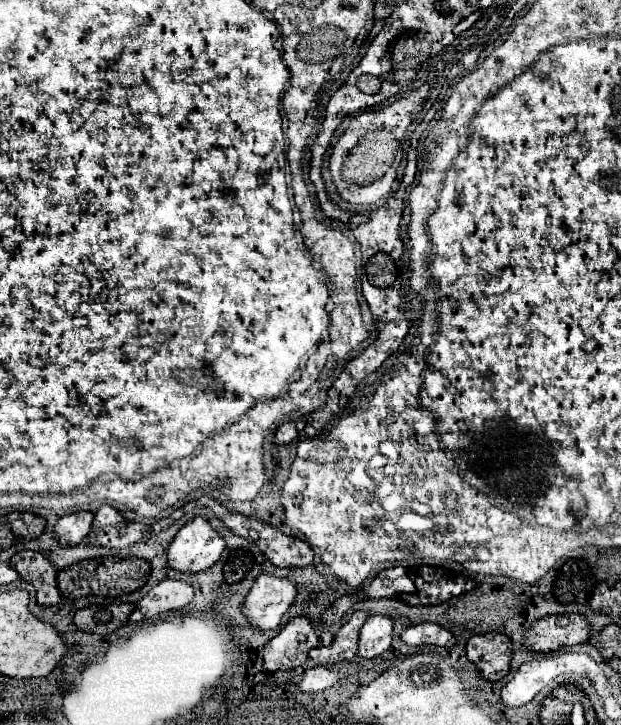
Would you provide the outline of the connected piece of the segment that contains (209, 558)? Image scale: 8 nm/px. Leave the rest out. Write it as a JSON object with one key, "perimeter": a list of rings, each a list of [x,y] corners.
{"perimeter":[[[194,518],[170,542],[166,566],[178,572],[202,572],[220,558],[222,550],[224,540],[212,530],[206,518]]]}

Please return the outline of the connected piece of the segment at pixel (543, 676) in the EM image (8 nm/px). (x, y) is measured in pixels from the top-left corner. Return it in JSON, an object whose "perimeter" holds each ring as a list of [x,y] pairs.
{"perimeter":[[[576,652],[524,662],[514,672],[512,682],[508,680],[502,686],[500,702],[504,706],[524,706],[560,674],[576,672],[580,676],[588,676],[588,664],[594,664],[594,660],[586,654],[576,654]]]}

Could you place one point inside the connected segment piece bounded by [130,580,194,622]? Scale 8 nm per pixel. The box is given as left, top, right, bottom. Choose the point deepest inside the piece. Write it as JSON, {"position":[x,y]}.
{"position":[171,594]}

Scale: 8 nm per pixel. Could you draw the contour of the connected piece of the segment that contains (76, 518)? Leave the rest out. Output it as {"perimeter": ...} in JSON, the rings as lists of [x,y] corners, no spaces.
{"perimeter":[[[72,512],[62,516],[56,526],[54,526],[54,538],[60,546],[76,546],[80,542],[84,542],[84,538],[90,532],[90,524],[92,524],[92,512]]]}

